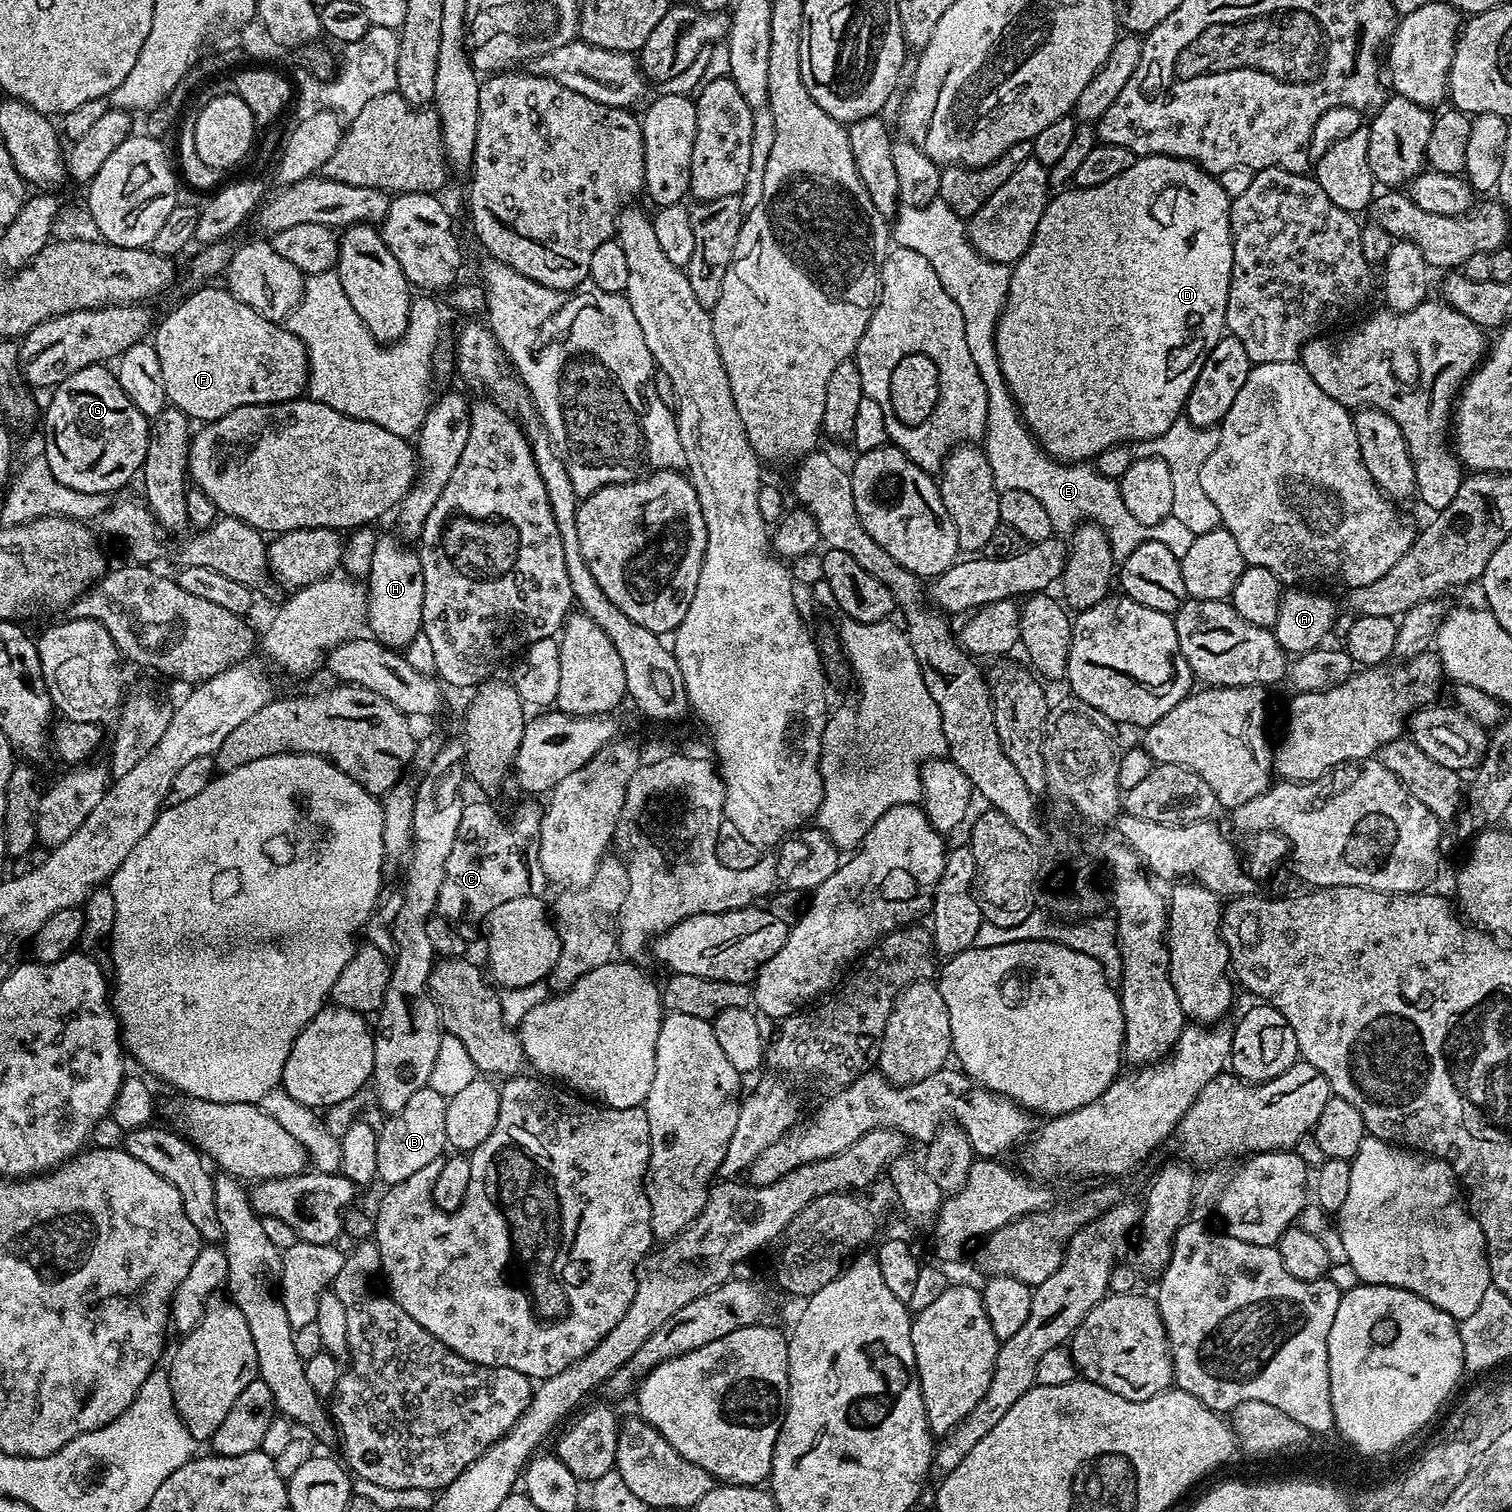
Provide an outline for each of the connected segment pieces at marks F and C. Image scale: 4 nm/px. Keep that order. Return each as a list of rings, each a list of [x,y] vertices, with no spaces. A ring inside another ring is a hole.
[[[205,286],[196,289],[194,292],[187,293],[187,295],[183,297],[184,301],[182,301],[161,324],[159,321],[159,323],[155,325],[154,343],[156,353],[158,354],[158,363],[162,365],[162,382],[166,382],[168,404],[171,405],[171,407],[185,412],[185,414],[188,415],[189,421],[211,422],[222,418],[226,414],[230,414],[230,410],[240,408],[244,404],[284,404],[288,400],[301,399],[301,397],[305,395],[308,387],[308,352],[304,348],[304,343],[283,323],[262,318],[262,314],[250,310],[250,306],[246,306],[242,302],[235,300],[227,287],[216,287],[217,286]],[[242,358],[248,360],[248,370],[252,370],[252,374],[254,374],[254,376],[252,376],[254,380],[252,380],[252,384],[248,384],[248,386],[242,384]]]
[[[465,803],[462,822],[458,822],[458,836],[454,838],[454,850],[450,850],[450,858],[446,862],[446,878],[438,894],[436,907],[439,915],[447,916],[453,922],[460,922],[463,916],[468,920],[483,921],[495,908],[502,906],[502,902],[510,902],[510,898],[543,893],[546,881],[537,853],[532,851],[524,856],[524,848],[531,844],[533,847],[534,841],[539,837],[541,815],[541,805],[520,804],[512,816],[512,821],[507,824],[490,805]]]

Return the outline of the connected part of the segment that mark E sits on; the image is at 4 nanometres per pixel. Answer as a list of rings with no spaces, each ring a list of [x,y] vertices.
[[[937,198],[926,206],[917,208],[901,207],[897,211],[894,219],[890,224],[890,236],[899,247],[913,248],[934,266],[934,274],[946,286],[946,294],[958,302],[958,310],[962,310],[962,322],[966,322],[966,347],[970,350],[974,358],[974,366],[978,366],[978,374],[982,374],[982,382],[986,386],[988,395],[988,405],[986,406],[986,430],[982,437],[982,447],[986,458],[990,462],[990,474],[994,474],[994,486],[996,491],[1001,493],[1006,490],[1026,490],[1026,494],[1031,494],[1033,498],[1038,498],[1042,502],[1046,515],[1049,516],[1053,529],[1060,528],[1071,529],[1081,522],[1091,522],[1097,524],[1101,530],[1108,536],[1110,550],[1112,551],[1113,561],[1122,562],[1138,546],[1142,546],[1144,540],[1154,539],[1162,542],[1166,550],[1175,556],[1184,556],[1190,550],[1190,542],[1194,542],[1196,537],[1178,518],[1172,515],[1167,516],[1162,522],[1157,524],[1143,524],[1126,510],[1126,502],[1122,502],[1120,497],[1120,485],[1115,479],[1103,476],[1100,472],[1095,472],[1088,462],[1061,462],[1053,460],[1043,448],[1040,447],[1039,440],[1028,430],[1027,424],[1024,423],[1017,407],[1016,401],[1012,399],[1010,390],[1004,381],[1004,375],[998,362],[996,353],[996,324],[1000,320],[1000,315],[1004,309],[1004,303],[1008,297],[1008,287],[1012,277],[1012,269],[1009,265],[999,264],[993,260],[986,259],[974,246],[968,241],[968,229],[965,221],[946,202]]]

